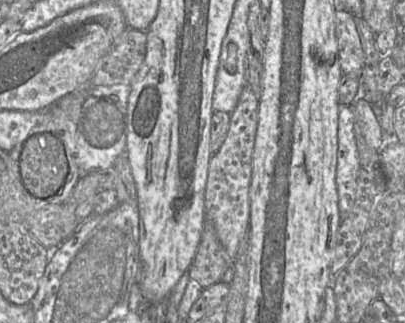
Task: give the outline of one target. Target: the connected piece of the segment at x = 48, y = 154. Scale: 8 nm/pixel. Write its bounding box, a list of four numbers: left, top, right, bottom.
[19,133,69,197]

